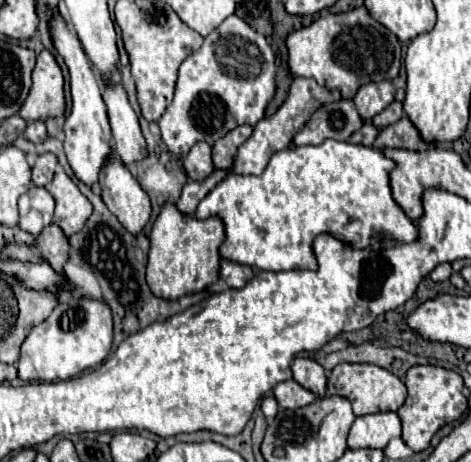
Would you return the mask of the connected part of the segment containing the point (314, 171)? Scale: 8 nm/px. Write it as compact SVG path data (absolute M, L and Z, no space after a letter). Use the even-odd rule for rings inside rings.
M326 139L320 145L302 145L288 147L270 157L262 175L236 175L228 177L214 187L212 193L198 205L196 217L222 217L226 227L226 239L222 243L220 255L228 261L250 265L256 271L290 271L290 269L310 269L316 271L314 239L322 233L328 233L342 243L354 249L366 249L374 241L396 241L410 243L418 239L418 227L412 219L400 209L392 197L390 189L390 171L396 167L396 161L388 159L382 151L372 151L364 145L352 145L346 141Z

